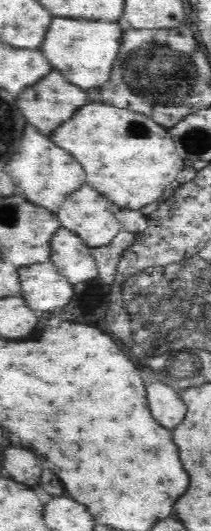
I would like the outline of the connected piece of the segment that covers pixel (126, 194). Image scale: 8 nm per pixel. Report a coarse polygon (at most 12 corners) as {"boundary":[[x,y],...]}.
{"boundary":[[82,106],[50,140],[120,209],[166,196],[185,166],[167,129]]}

